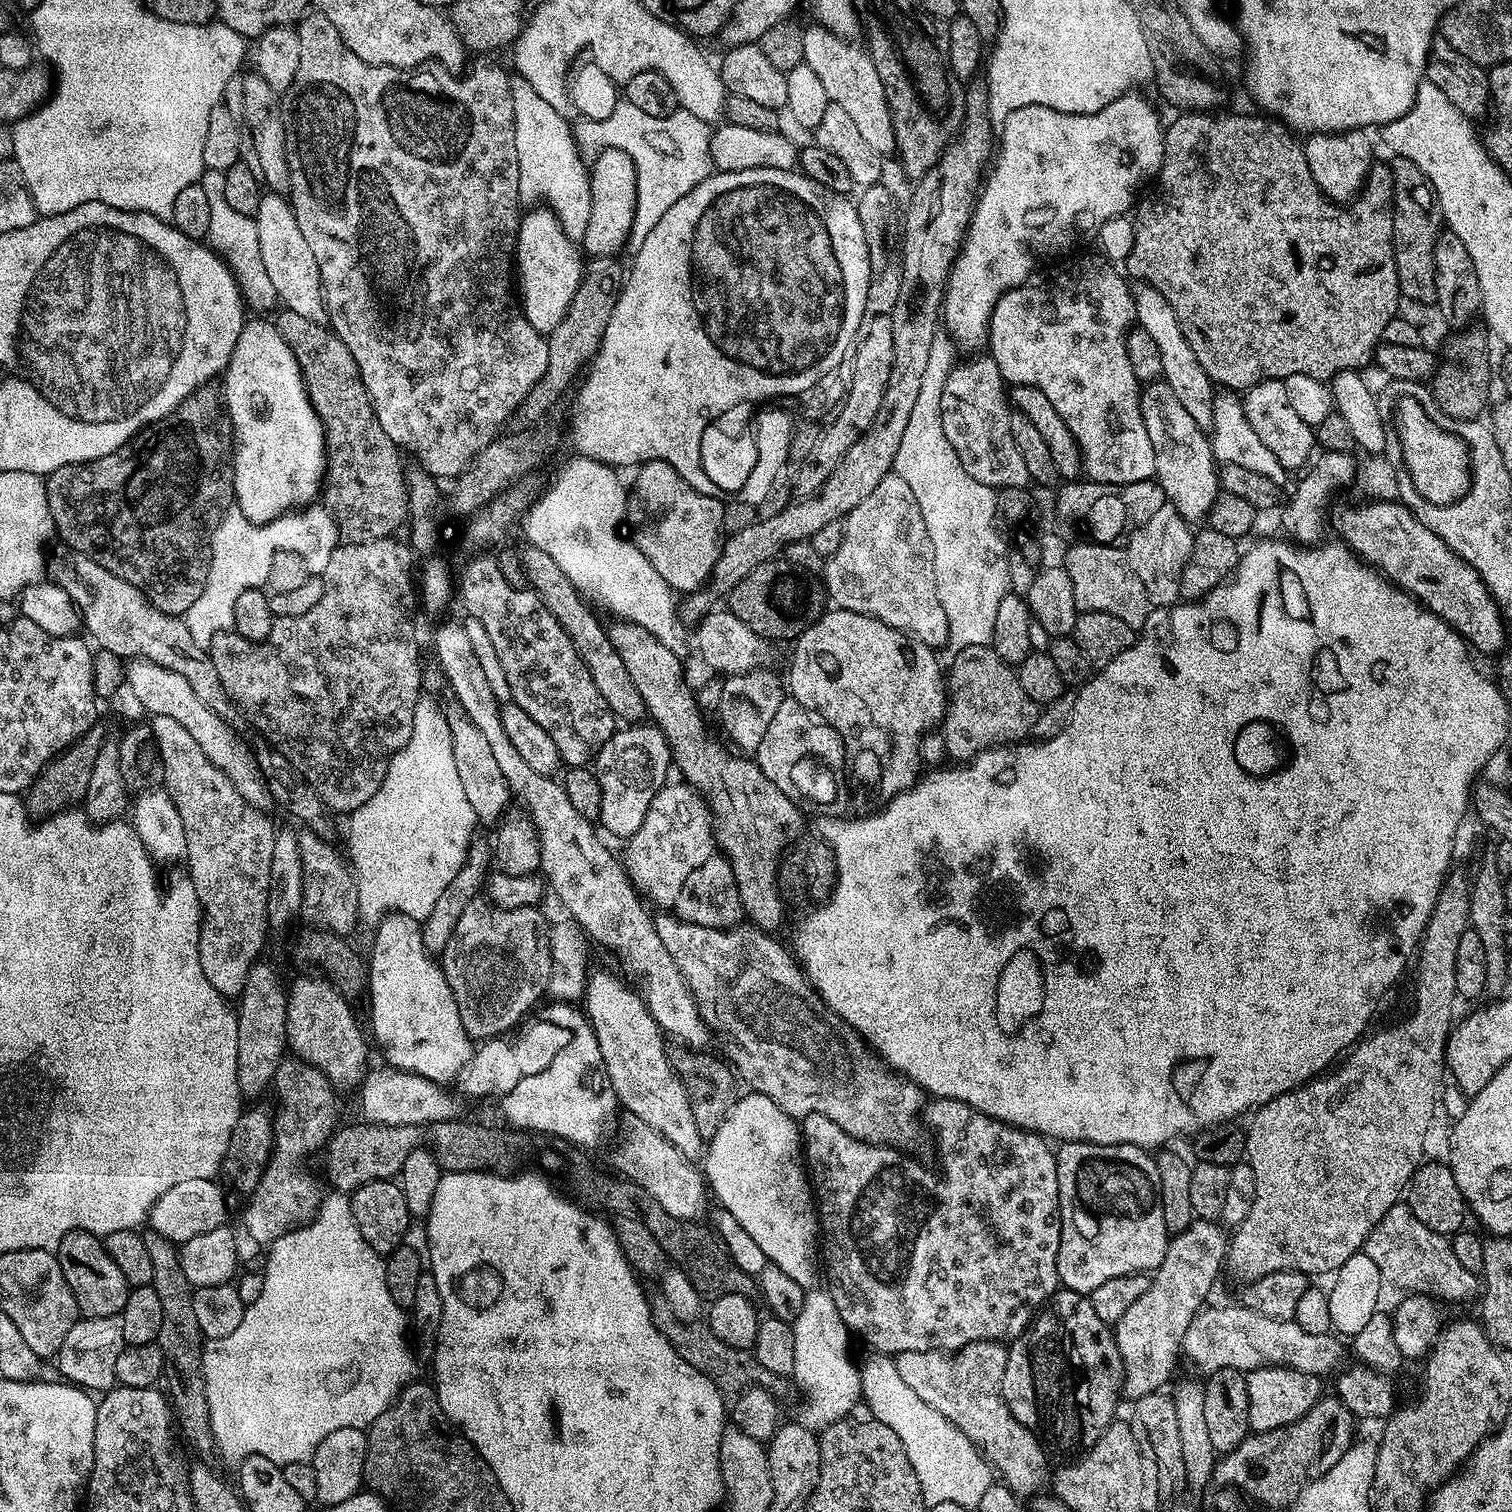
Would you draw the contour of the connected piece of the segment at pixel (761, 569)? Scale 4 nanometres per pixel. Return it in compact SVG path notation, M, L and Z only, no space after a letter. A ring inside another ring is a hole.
M767 560L762 562L762 566L754 566L754 570L750 570L750 574L746 574L746 578L742 578L742 582L738 582L738 586L728 593L727 611L742 618L742 622L746 622L746 626L750 626L750 630L754 630L765 641L795 642L826 611L826 589L823 583L816 582L813 588L808 588L807 582L787 563Z

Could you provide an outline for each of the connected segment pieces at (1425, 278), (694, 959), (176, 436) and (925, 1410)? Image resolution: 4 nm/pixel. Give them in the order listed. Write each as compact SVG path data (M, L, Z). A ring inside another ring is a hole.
M1395 157L1391 166L1396 200L1394 247L1400 294L1405 301L1417 300L1418 303L1424 304L1428 300L1429 303L1436 298L1436 263L1433 262L1432 251L1438 235L1438 216L1434 211L1432 186L1422 174L1422 170L1418 170L1418 166L1414 166L1414 162L1406 158Z
M675 914L657 915L655 921L658 938L662 938L662 946L666 946L666 950L670 950L670 958L674 958L674 962L679 966L685 982L688 983L688 989L692 992L692 997L696 999L696 1005L702 1014L702 1018L708 1023L715 1039L728 1044L729 1057L727 1056L727 1059L730 1061L731 1067L738 1073L739 1079L743 1083L745 1080L749 1084L747 1087L751 1091L760 1092L766 1098L770 1098L770 1102L782 1106L782 1110L795 1118L797 1122L803 1121L804 1117L810 1114L822 1114L822 1118L830 1118L830 1122L842 1126L842 1130L846 1130L854 1138L866 1141L867 1144L904 1146L900 1144L915 1138L916 1119L919 1116L921 1119L926 1108L924 1089L881 1063L866 1047L865 1041L859 1035L854 1034L853 1029L845 1024L844 1019L838 1014L834 1014L834 1010L830 1010L824 1005L823 998L809 984L808 977L804 975L796 958L786 948L784 950L783 946L775 940L777 938L775 935L764 932L751 922L741 922L731 928L707 928L706 926L686 922Z
M212 386L197 388L169 416L164 416L160 420L154 421L153 424L149 424L147 428L140 429L127 444L118 450L114 450L97 460L88 460L84 464L62 466L58 470L48 473L44 481L46 502L50 506L55 531L69 544L67 547L73 553L98 562L98 566L102 566L102 570L110 570L110 574L117 575L118 578L125 579L126 582L137 587L158 611L170 616L183 617L184 613L190 610L190 606L194 606L198 594L202 594L208 577L212 535L220 524L220 519L224 513L233 507L236 498L234 478L232 477L232 442L232 423L228 417L228 410L224 407L223 395L217 389L215 392Z
M883 1354L869 1355L865 1364L859 1365L860 1391L863 1403L868 1403L871 1419L880 1420L902 1442L906 1450L906 1458L910 1458L910 1466L914 1466L914 1474L918 1474L918 1486L922 1486L924 1501L929 1506L942 1502L958 1502L958 1506L966 1506L975 1510L978 1502L982 1502L982 1494L994 1482L994 1472L987 1460L980 1454L980 1449L951 1424L934 1406L926 1406L902 1377L896 1373L896 1362L891 1356Z

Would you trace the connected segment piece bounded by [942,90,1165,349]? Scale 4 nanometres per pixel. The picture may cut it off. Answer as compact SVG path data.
M1136 90L1127 92L1094 114L1075 116L1031 104L1014 110L1014 114L1006 118L1001 131L1004 133L998 136L996 165L994 160L983 181L972 222L944 291L942 324L952 339L968 348L983 349L988 342L990 318L998 298L1011 288L1029 283L1031 276L1028 275L1036 264L1036 256L1056 256L1070 251L1076 239L1088 240L1091 236L1093 239L1109 218L1123 216L1133 207L1132 195L1143 180L1151 181L1159 173L1164 157L1165 125L1160 124L1155 106L1140 94Z

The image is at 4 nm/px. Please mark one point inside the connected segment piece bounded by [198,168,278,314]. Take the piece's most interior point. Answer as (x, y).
(234, 236)

